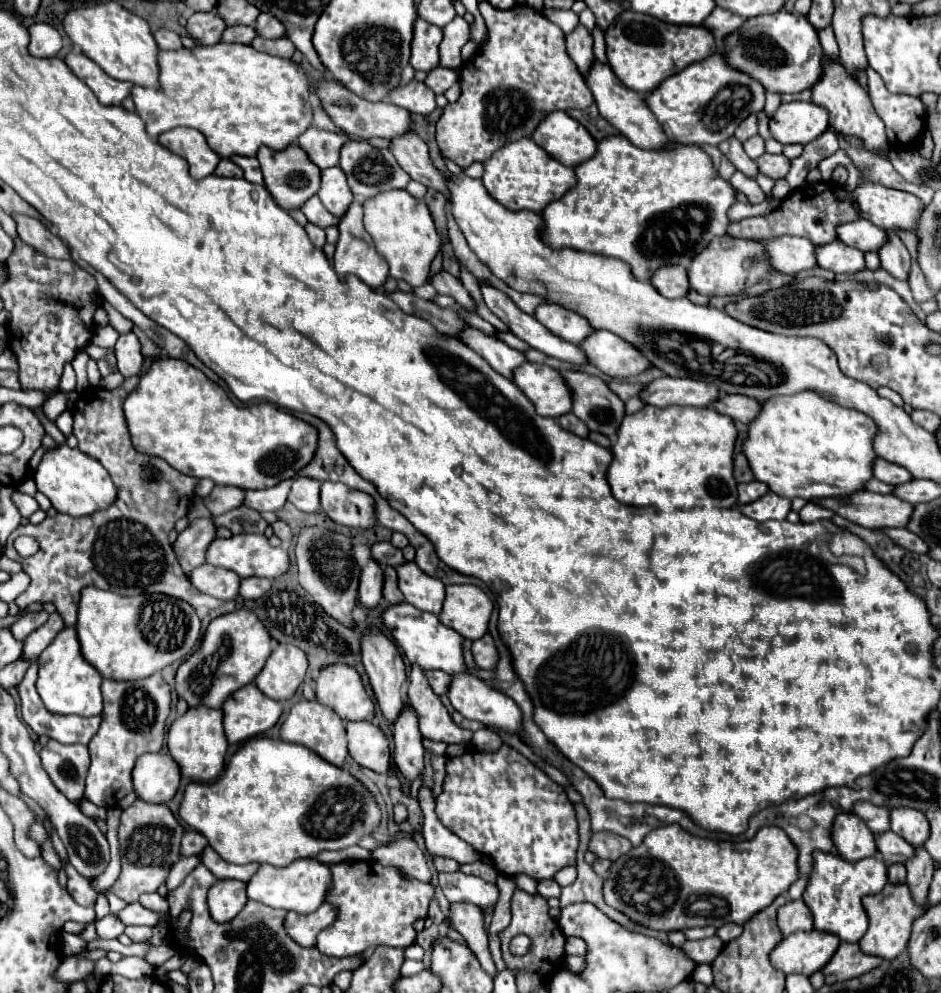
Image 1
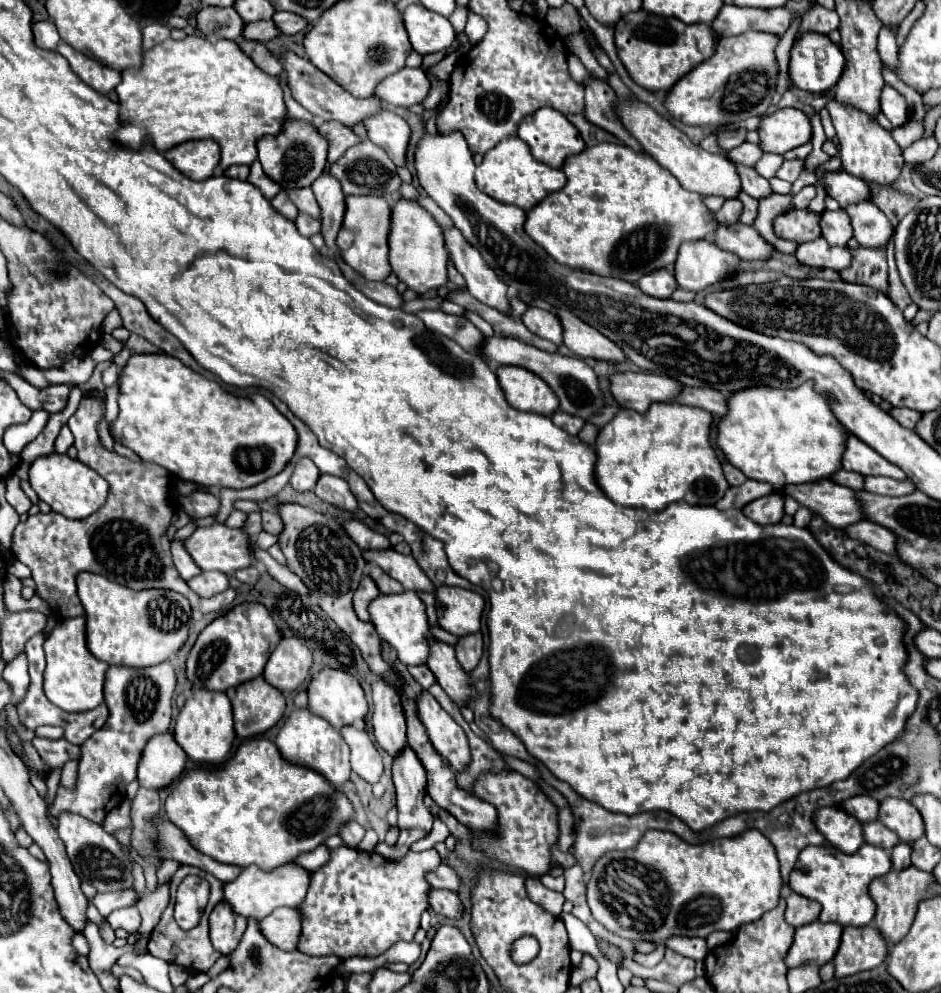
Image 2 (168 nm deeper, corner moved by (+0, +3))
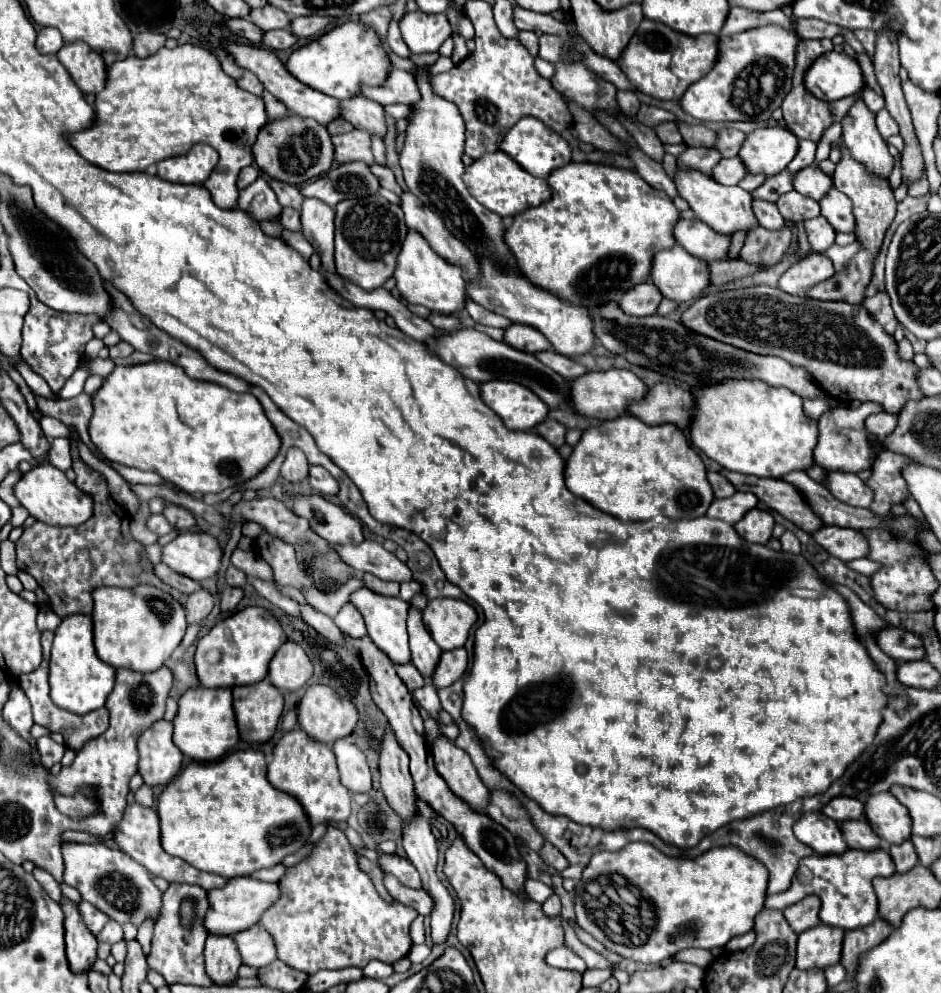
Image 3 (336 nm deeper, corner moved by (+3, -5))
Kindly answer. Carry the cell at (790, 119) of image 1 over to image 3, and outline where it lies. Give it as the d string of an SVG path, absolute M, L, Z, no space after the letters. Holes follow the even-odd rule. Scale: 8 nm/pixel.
M763 126L745 138L739 156L751 174L761 172L775 176L795 158L797 148L799 140L791 130L783 126Z

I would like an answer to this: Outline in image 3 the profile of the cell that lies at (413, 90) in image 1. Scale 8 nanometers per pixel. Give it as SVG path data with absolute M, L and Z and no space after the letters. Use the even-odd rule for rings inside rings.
M397 68L391 70L391 76L381 86L363 86L363 94L379 102L381 106L389 106L397 102L413 106L415 102L421 100L415 78L409 72L397 70Z

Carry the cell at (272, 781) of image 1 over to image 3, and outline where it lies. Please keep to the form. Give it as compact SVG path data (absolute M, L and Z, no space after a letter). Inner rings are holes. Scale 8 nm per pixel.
M253 748L237 750L211 764L191 762L165 786L163 794L159 796L157 812L161 822L161 844L167 854L179 856L187 864L223 878L249 876L257 870L279 864L285 856L303 848L313 830L311 820L299 800L271 786L267 780L265 754Z

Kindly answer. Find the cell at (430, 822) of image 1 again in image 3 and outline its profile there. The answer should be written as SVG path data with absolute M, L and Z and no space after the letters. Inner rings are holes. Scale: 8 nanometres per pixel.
M329 826L327 834L315 844L315 850L301 860L297 866L287 868L283 880L279 880L281 896L269 908L261 924L271 932L277 942L277 956L287 966L297 968L307 974L315 974L323 968L337 970L345 966L359 966L365 968L369 960L383 960L393 964L399 958L405 958L411 950L411 936L409 926L417 918L417 912L399 900L385 902L379 892L375 890L371 878L357 866L357 856L345 836L343 830Z

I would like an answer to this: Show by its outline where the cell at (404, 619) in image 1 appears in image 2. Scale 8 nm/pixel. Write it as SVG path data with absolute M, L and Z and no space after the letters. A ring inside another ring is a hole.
M402 592L402 594L380 594L376 596L370 606L370 622L374 624L378 636L390 644L390 648L394 650L396 658L406 664L426 664L428 658L428 644L426 640L430 638L430 630L428 630L428 618L426 618L426 608L422 604L422 600L418 598L416 592Z

